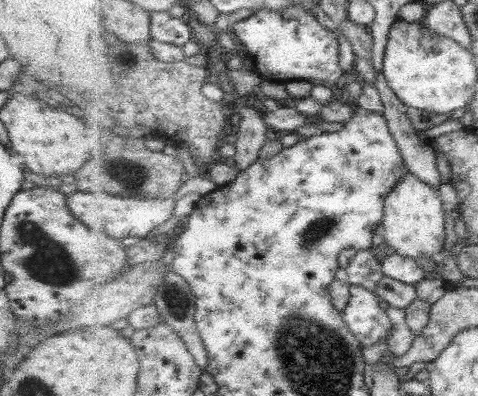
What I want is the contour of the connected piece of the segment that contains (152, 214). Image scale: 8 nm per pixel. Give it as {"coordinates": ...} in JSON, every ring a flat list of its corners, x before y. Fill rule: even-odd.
{"coordinates":[[70,188,64,198,66,198,64,201,69,213,89,230,105,230,109,236,126,242,147,236,153,228,165,224,175,212,175,198,173,196,149,200,148,198,127,198,107,192,84,193]]}

